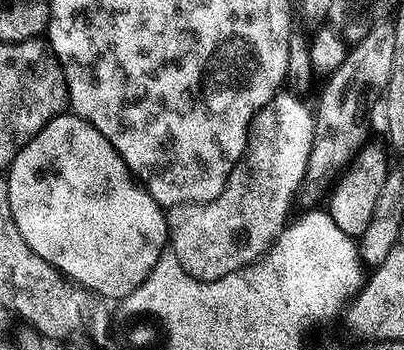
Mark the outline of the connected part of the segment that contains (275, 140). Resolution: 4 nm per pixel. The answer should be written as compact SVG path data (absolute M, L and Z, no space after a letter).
M281 90L272 101L252 119L248 134L248 146L244 157L234 165L226 178L226 186L218 198L208 204L179 204L167 209L167 247L189 274L199 280L217 280L248 264L255 264L276 241L285 224L289 223L288 211L296 200L300 183L305 183L310 162L310 150L316 133L316 118L313 109L292 92Z

